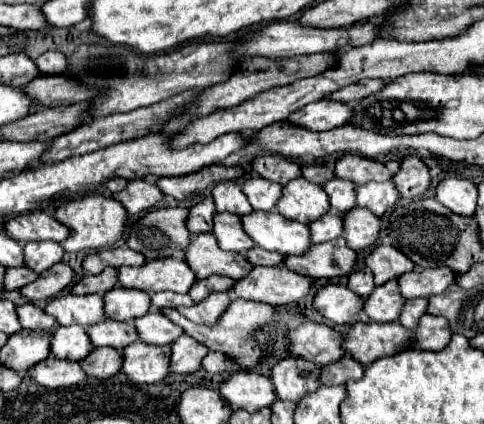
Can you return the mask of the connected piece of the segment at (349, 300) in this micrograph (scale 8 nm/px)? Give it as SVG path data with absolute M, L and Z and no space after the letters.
M328 284L318 290L314 306L324 318L332 320L334 324L356 324L360 320L358 314L364 308L364 300L346 286Z

